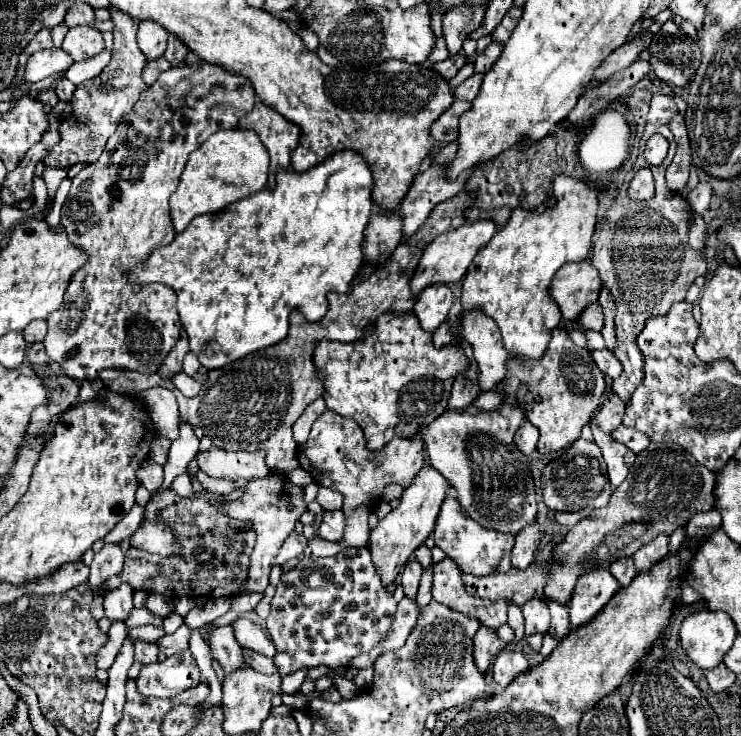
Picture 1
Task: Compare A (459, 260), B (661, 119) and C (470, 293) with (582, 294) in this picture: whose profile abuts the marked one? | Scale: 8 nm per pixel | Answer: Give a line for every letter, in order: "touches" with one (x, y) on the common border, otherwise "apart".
A: apart
B: touches (597, 271)
C: touches (552, 278)

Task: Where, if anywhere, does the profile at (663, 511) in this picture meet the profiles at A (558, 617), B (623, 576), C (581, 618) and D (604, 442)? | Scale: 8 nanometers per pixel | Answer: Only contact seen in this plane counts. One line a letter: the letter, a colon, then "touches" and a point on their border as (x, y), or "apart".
A: touches (557, 602)
B: touches (617, 559)
C: touches (581, 577)
D: touches (628, 472)

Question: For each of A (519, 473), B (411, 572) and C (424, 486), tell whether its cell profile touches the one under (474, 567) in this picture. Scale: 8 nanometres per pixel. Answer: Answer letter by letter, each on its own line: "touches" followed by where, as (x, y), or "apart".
A: touches (478, 522)
B: apart
C: touches (438, 513)

